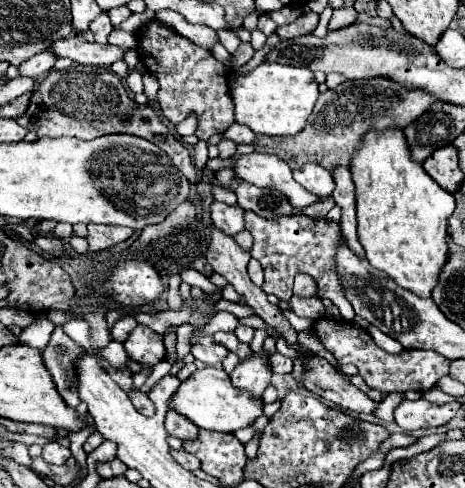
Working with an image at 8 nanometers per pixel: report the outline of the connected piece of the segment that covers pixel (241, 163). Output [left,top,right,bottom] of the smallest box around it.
[235,152,325,210]

